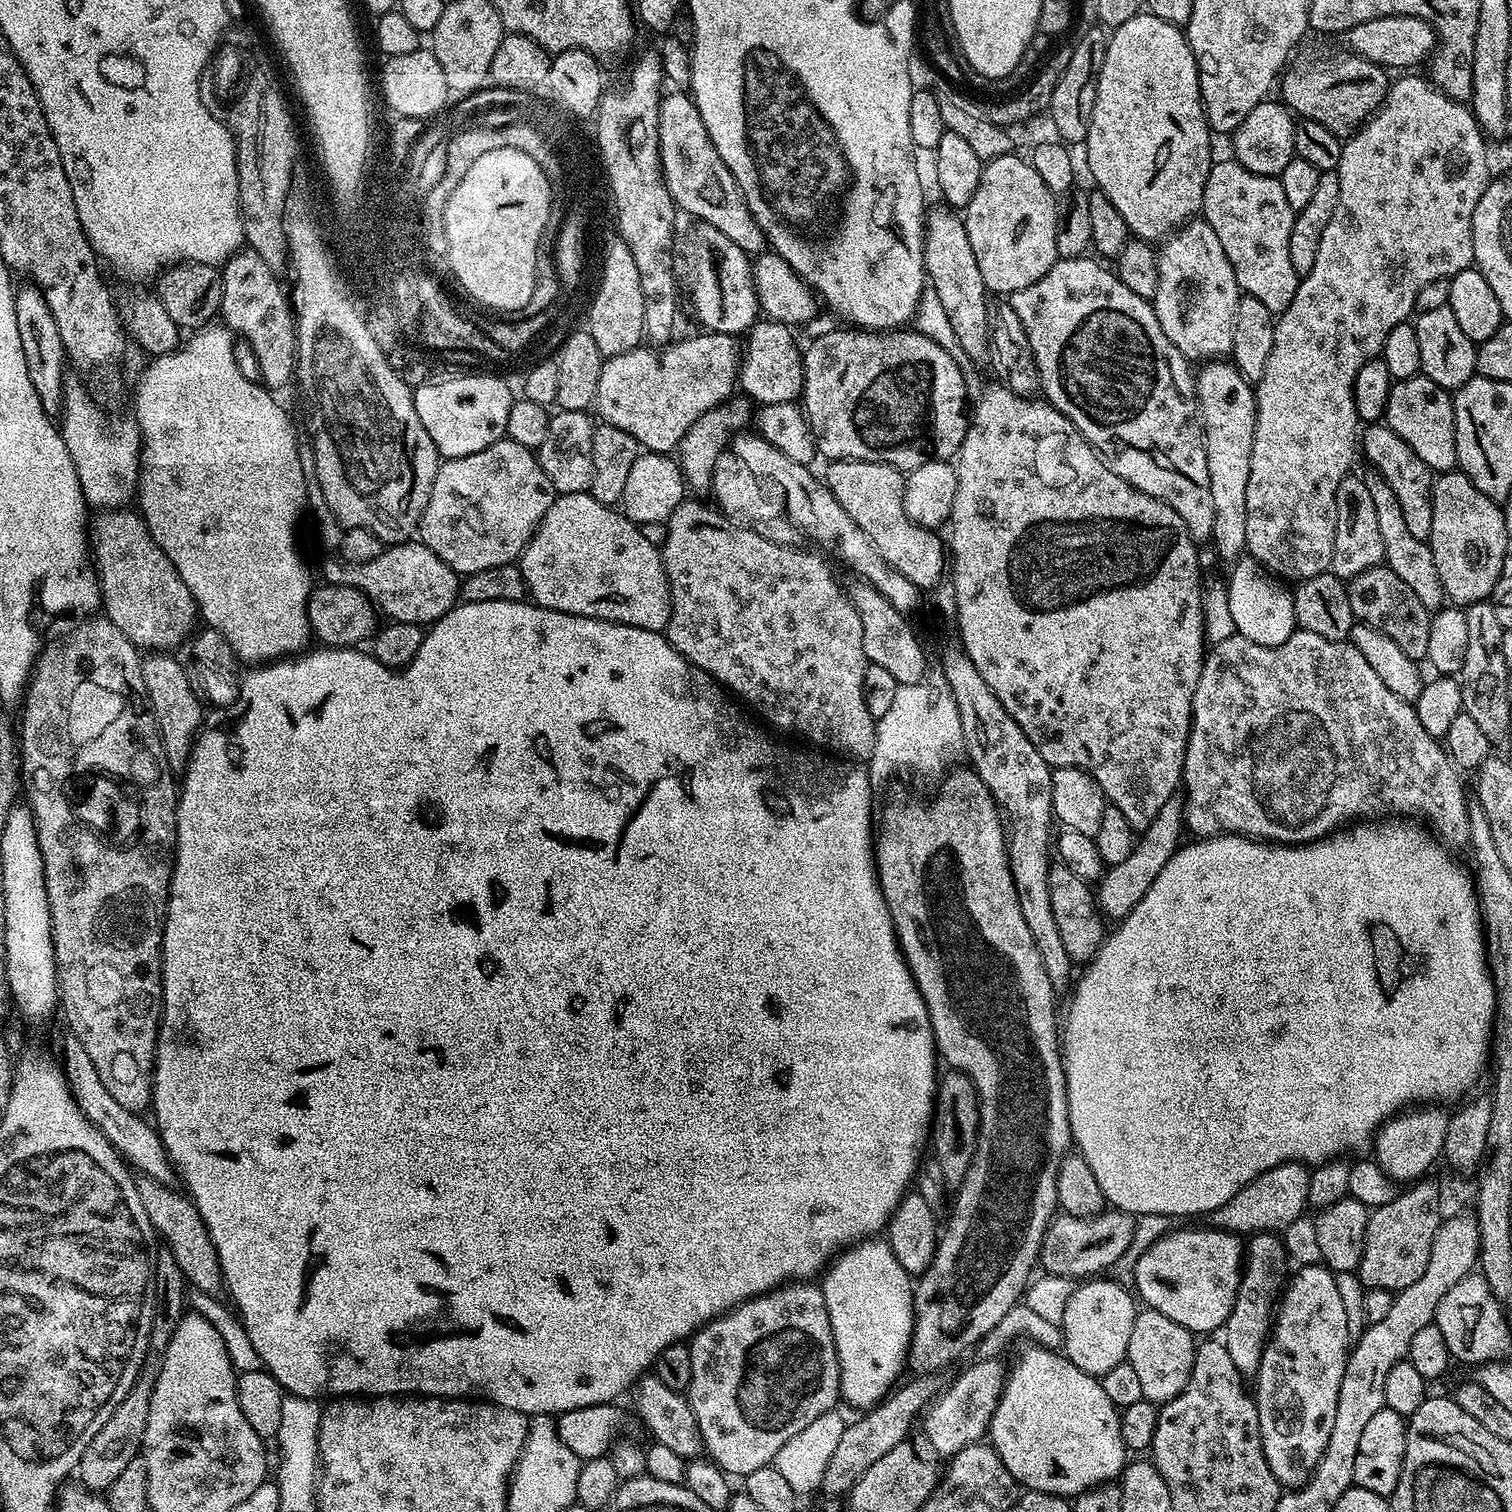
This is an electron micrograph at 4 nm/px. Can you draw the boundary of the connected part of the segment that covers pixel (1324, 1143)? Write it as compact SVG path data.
M1360 822L1347 830L1337 830L1313 844L1274 844L1257 840L1251 836L1225 834L1197 839L1196 844L1185 843L1162 867L1162 872L1154 879L1150 890L1138 902L1130 915L1115 925L1107 933L1096 955L1088 961L1084 972L1075 977L1071 985L1072 997L1068 1005L1063 1005L1062 1019L1058 1024L1058 1035L1062 1045L1064 1077L1066 1078L1066 1098L1068 1099L1068 1121L1072 1131L1075 1151L1093 1171L1105 1201L1113 1209L1127 1212L1133 1217L1154 1214L1164 1216L1200 1216L1218 1210L1242 1186L1254 1182L1258 1174L1274 1170L1283 1164L1306 1164L1319 1166L1335 1161L1343 1152L1352 1152L1373 1139L1374 1133L1386 1120L1391 1120L1401 1110L1409 1106L1420 1106L1425 1102L1444 1102L1467 1097L1468 1092L1480 1080L1484 1067L1490 1064L1490 1049L1494 1044L1494 1021L1496 1018L1496 981L1490 971L1490 952L1486 947L1486 928L1482 923L1482 905L1474 887L1473 877L1456 860L1448 857L1449 849L1435 835L1422 832L1412 824L1384 824L1388 822Z

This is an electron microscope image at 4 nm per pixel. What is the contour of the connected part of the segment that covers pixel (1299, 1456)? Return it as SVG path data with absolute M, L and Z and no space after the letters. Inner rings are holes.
M1305 1263L1303 1267L1297 1276L1295 1273L1287 1281L1279 1297L1278 1311L1274 1316L1270 1339L1264 1348L1258 1379L1255 1381L1256 1388L1254 1387L1262 1450L1274 1478L1278 1478L1281 1486L1288 1490L1303 1488L1320 1459L1324 1457L1326 1442L1330 1442L1330 1430L1334 1430L1338 1390L1350 1351L1346 1306L1342 1306L1342 1294L1338 1294L1336 1276L1323 1263Z

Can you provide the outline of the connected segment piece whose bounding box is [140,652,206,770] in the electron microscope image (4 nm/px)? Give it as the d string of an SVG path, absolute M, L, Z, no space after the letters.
M152 652L141 659L140 669L142 670L142 682L146 682L148 704L152 708L160 731L168 766L173 770L180 770L192 757L192 745L195 744L197 735L201 731L206 712L205 709L200 709L201 697L188 681L185 665L179 659L176 661L172 656L175 655Z

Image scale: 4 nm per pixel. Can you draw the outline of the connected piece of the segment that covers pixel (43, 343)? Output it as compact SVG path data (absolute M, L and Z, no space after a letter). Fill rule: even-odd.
M27 287L15 289L14 318L18 318L18 339L22 342L22 354L26 354L26 370L30 370L30 382L34 382L34 390L38 390L38 398L46 414L56 418L62 411L66 387L64 343L58 330L58 322L54 322L54 314L50 314L50 306L46 306L46 298L39 288Z

